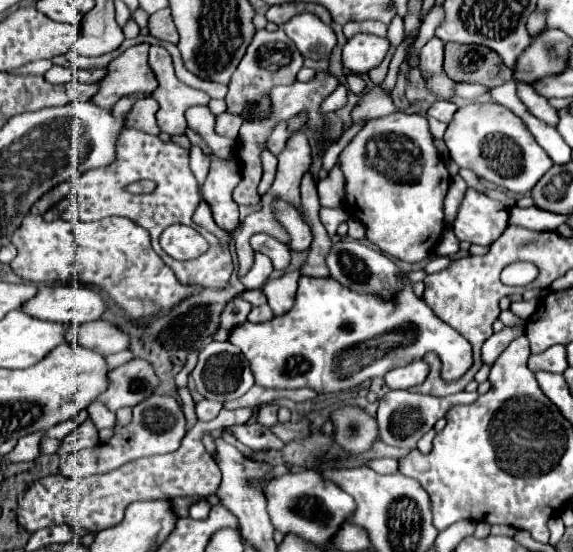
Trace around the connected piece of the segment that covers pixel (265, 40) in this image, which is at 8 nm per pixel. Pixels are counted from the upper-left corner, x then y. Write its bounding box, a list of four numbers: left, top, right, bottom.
[226,29,304,119]

